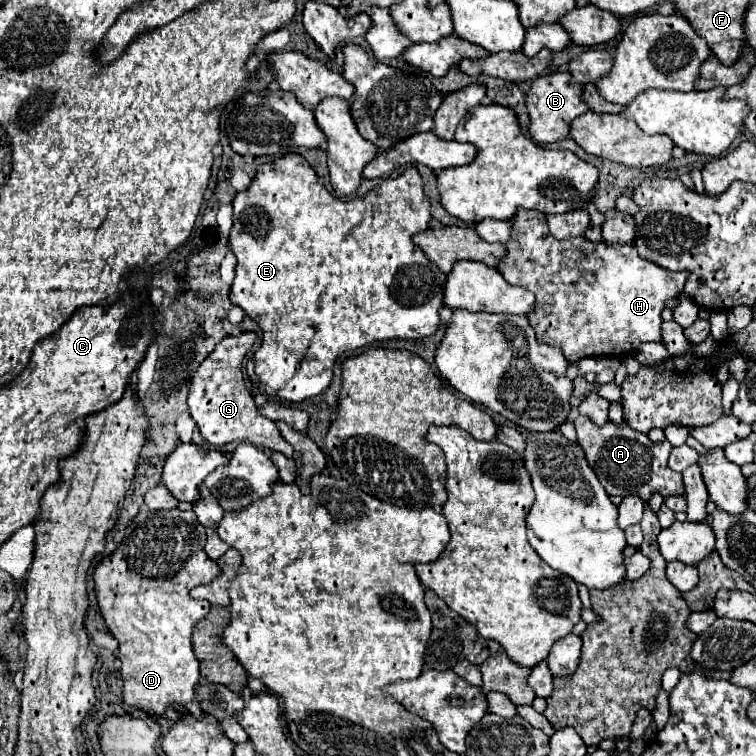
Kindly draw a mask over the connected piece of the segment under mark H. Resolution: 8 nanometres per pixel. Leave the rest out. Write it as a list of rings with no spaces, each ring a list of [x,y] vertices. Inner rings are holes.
[[[518,210],[512,218],[512,238],[506,242],[508,256],[500,262],[498,270],[506,282],[528,288],[536,296],[536,310],[528,316],[530,326],[536,330],[536,340],[542,344],[558,346],[568,362],[578,362],[584,356],[626,356],[644,342],[660,342],[662,310],[666,302],[684,292],[688,272],[672,272],[654,262],[640,258],[636,246],[608,246],[606,242],[594,244],[586,238],[556,240],[552,238],[546,216],[538,210]]]

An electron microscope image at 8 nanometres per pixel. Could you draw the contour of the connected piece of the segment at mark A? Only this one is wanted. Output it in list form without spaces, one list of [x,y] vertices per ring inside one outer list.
[[[582,414],[574,420],[574,426],[578,432],[578,444],[582,446],[588,464],[610,496],[638,494],[642,500],[648,500],[654,492],[660,492],[662,496],[684,494],[682,474],[668,468],[668,456],[672,450],[670,442],[652,442],[646,434],[632,430],[624,422],[608,422],[608,426],[596,426]]]

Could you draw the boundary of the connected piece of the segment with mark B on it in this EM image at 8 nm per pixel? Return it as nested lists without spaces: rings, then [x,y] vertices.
[[[554,72],[542,75],[532,82],[532,88],[526,96],[526,106],[528,106],[528,114],[530,114],[530,134],[534,140],[538,140],[542,144],[552,144],[552,142],[560,142],[560,140],[568,138],[572,120],[590,110],[582,100],[584,86],[574,84],[574,82],[570,82],[570,79],[569,72]]]

